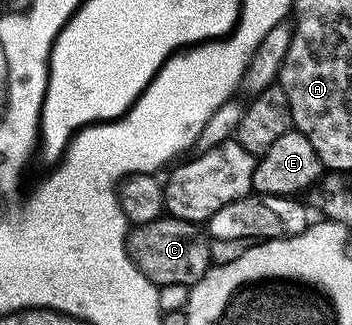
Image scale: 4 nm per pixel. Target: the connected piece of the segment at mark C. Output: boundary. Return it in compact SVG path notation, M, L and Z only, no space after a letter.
M170 216L135 226L127 235L127 255L135 267L158 287L165 284L194 286L213 265L209 256L210 247L208 235L196 223Z

